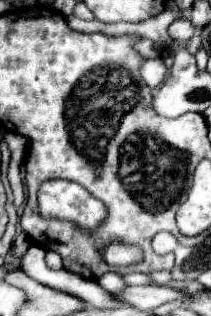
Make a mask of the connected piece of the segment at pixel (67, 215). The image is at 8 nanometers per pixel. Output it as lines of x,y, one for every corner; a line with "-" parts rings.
50,179
38,191
40,215
60,221
72,221
78,229
96,231
106,221
106,205
92,197
82,185
68,179

